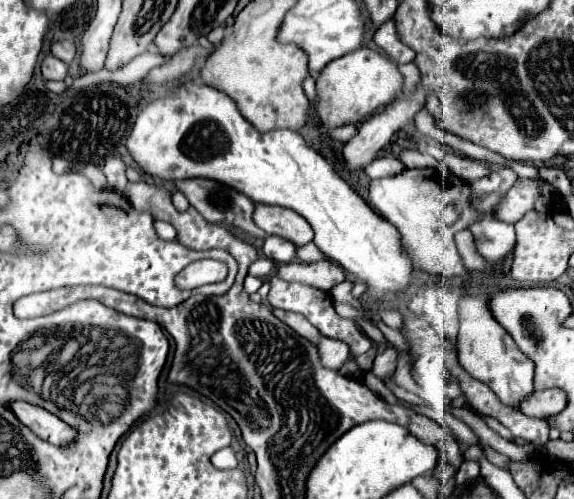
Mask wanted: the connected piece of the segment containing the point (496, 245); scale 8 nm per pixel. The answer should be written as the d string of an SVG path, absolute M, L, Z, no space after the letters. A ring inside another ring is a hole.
M485 216L481 222L469 228L477 240L477 250L489 262L501 260L515 244L515 230L511 224L497 222Z

